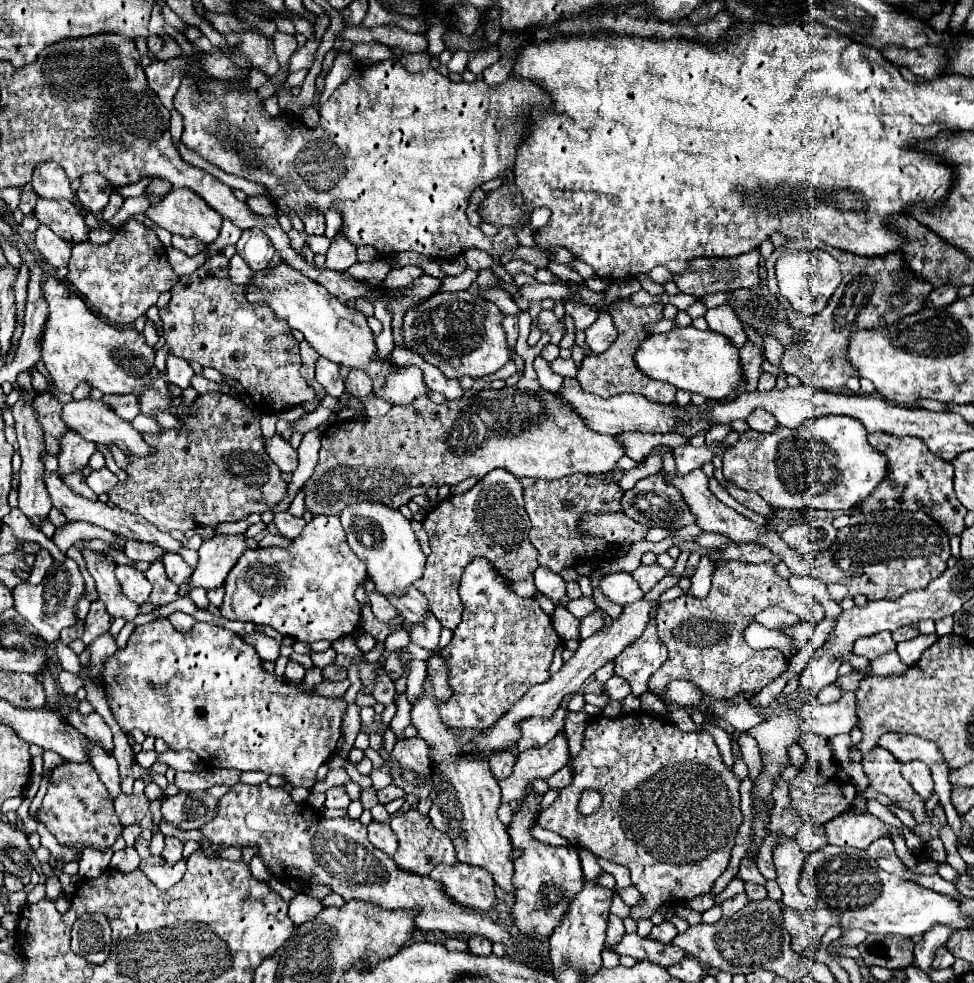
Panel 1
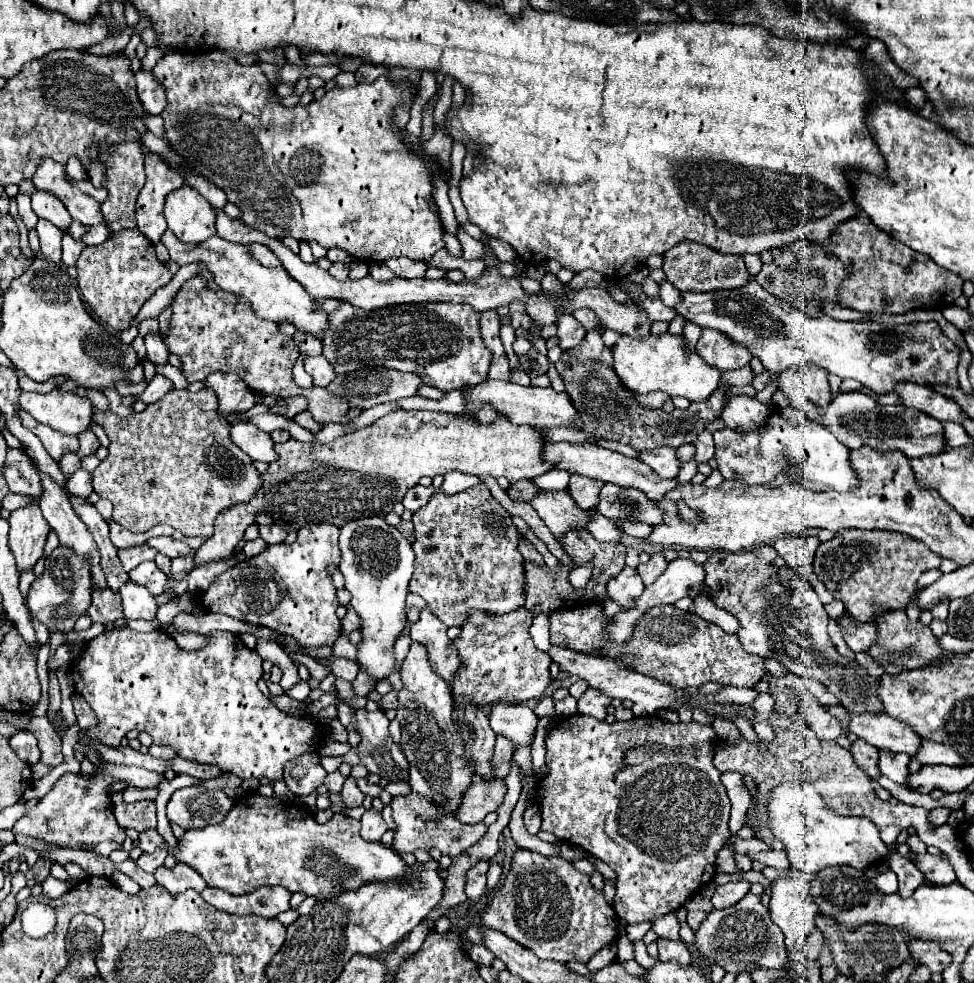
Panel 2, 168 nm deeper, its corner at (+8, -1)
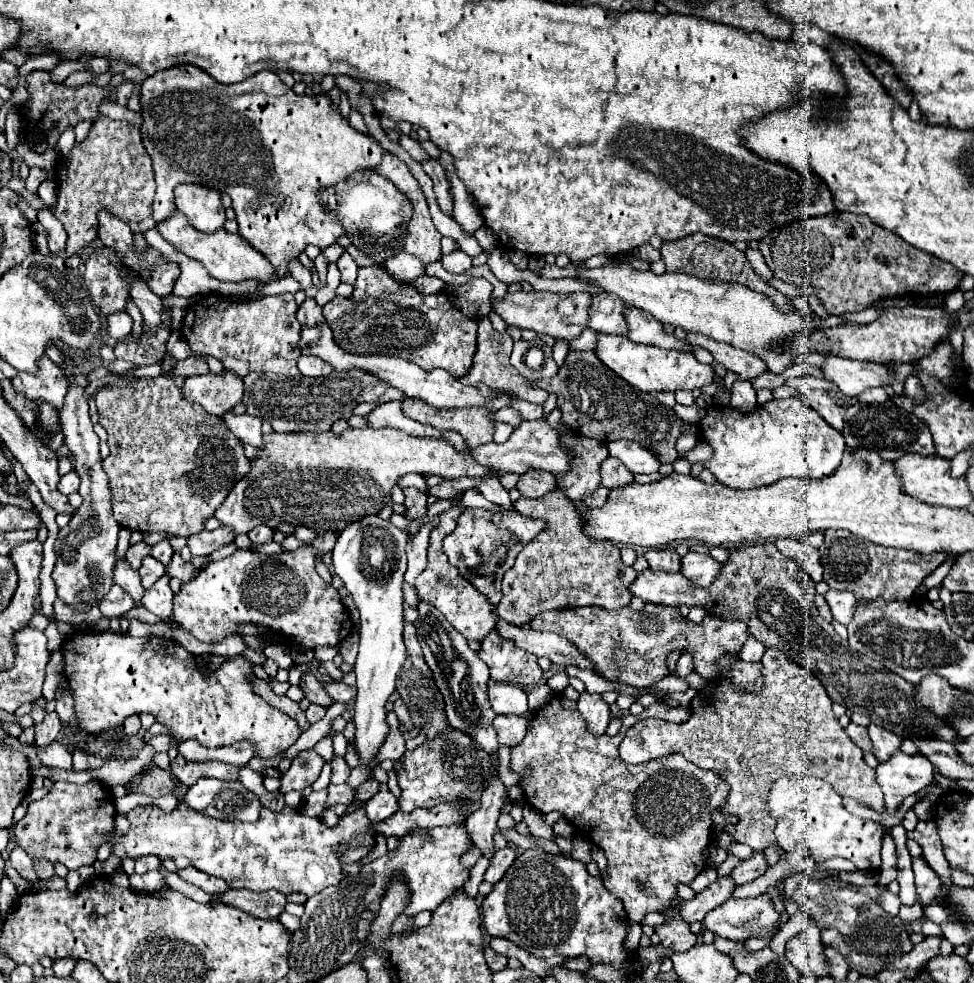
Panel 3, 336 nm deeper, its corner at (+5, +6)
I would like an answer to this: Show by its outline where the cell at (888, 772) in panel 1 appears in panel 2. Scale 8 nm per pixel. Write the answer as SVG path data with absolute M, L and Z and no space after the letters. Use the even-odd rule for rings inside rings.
M856 739L856 741L852 743L852 755L854 755L856 765L858 765L860 769L864 769L864 773L868 773L868 777L880 779L882 773L880 773L878 765L876 765L876 761L878 761L878 749L876 749L876 747L868 745L866 741Z

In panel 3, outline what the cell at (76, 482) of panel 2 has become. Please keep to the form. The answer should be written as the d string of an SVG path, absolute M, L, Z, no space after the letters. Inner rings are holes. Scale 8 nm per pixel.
M71 470L69 474L65 474L63 478L61 478L61 482L59 482L59 492L61 494L65 494L65 496L69 496L69 494L73 494L73 492L77 492L79 490L79 476Z

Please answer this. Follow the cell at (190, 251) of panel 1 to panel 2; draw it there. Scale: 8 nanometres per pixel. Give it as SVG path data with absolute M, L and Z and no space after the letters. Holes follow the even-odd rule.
M170 231L164 233L162 237L164 247L170 251L170 259L176 261L178 265L186 265L192 261L204 261L206 267L214 269L216 285L228 293L240 295L252 303L252 311L266 321L272 323L292 323L298 331L308 333L316 339L322 339L324 333L328 331L328 313L304 293L302 285L296 285L296 279L288 277L288 273L282 267L264 267L256 259L250 257L248 247L238 245L238 243L228 243L214 235L212 239L200 243L200 245L184 245L180 239L172 237Z

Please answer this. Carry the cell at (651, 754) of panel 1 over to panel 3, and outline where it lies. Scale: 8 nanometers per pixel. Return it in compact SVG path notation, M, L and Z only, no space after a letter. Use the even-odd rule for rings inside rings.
M553 696L541 710L537 710L537 714L535 714L535 718L533 718L533 724L531 724L527 736L523 738L523 742L511 748L511 764L509 764L509 766L511 766L511 772L523 774L521 780L519 780L517 784L521 786L521 790L523 790L527 802L529 802L533 808L537 808L539 812L543 812L543 814L553 812L553 810L561 812L561 814L579 830L581 836L589 838L593 844L597 844L597 846L605 852L605 856L607 856L607 876L603 876L603 882L605 882L607 890L611 890L611 894L615 894L615 896L623 902L625 912L627 912L627 916L629 916L631 922L641 922L645 914L649 914L649 912L659 912L659 910L665 910L667 906L671 906L671 904L677 900L677 890L675 890L675 886L677 886L679 882L689 884L689 882L707 866L707 864L705 864L703 852L705 852L705 848L707 848L709 842L711 842L711 812L715 812L717 808L721 808L721 804L723 804L725 798L727 798L729 786L727 786L727 782L723 782L723 778L721 778L719 774L715 774L715 772L711 772L711 770L703 770L703 768L691 764L689 760L685 760L685 758L679 756L679 754L661 756L661 758L655 758L655 760L649 760L649 762L643 762L643 764L635 764L635 766L633 766L633 764L627 764L627 762L623 762L621 756L619 756L619 742L623 740L625 732L627 732L635 722L639 722L639 720L643 720L643 718L661 718L661 720L669 720L669 722L685 722L689 716L691 716L691 710L685 708L685 706L671 708L671 706L663 704L663 702L657 702L657 704L649 706L649 708L645 708L639 716L631 716L631 714L629 714L627 718L623 718L623 724L621 724L621 730L619 730L617 736L613 736L613 738L607 736L607 734L605 734L605 736L591 736L591 734L587 732L587 728L585 728L583 718L579 716L577 702L573 702L573 700L569 700L569 698L563 698L563 696Z

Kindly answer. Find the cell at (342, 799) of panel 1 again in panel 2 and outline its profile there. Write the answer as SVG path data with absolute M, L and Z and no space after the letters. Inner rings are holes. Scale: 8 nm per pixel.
M340 771L328 773L328 775L326 775L326 779L324 779L324 787L328 789L328 793L340 793L342 783L344 783L344 777L340 775Z

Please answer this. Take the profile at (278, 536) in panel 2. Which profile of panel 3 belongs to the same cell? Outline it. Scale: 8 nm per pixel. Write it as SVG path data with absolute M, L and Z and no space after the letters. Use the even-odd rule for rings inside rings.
M257 526L247 536L249 536L253 546L259 546L259 544L265 544L265 542L273 540L273 530L269 526Z

